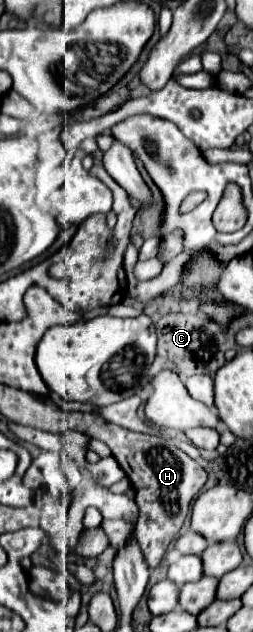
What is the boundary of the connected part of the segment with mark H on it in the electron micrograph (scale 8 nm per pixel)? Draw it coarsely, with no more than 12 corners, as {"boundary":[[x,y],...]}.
{"boundary":[[95,413],[69,425],[111,449],[139,507],[149,571],[183,527],[205,469],[167,439]]}

